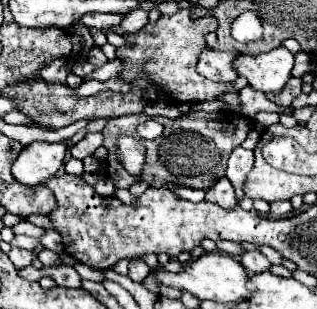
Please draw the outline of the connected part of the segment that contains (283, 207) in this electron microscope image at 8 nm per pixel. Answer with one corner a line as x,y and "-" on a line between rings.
278,200
278,202
272,202
270,206
272,206
270,214
272,214
272,216
276,216
276,218
286,216
286,214
290,214
290,212
292,212
292,204
290,204
288,200

